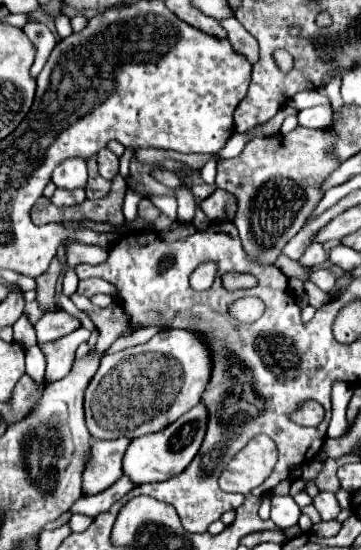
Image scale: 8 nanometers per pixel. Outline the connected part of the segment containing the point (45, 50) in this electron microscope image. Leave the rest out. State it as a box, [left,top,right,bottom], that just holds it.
[23,23,57,77]

